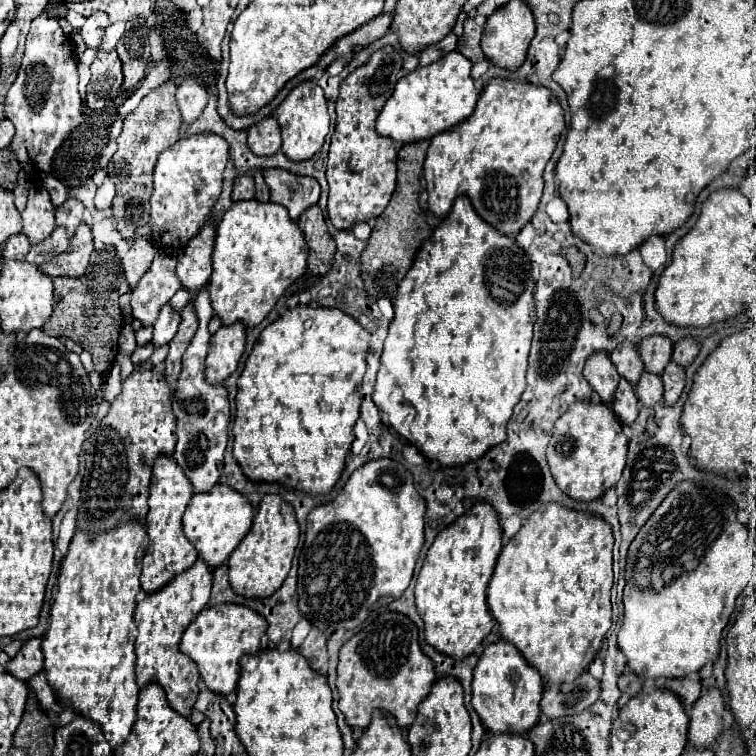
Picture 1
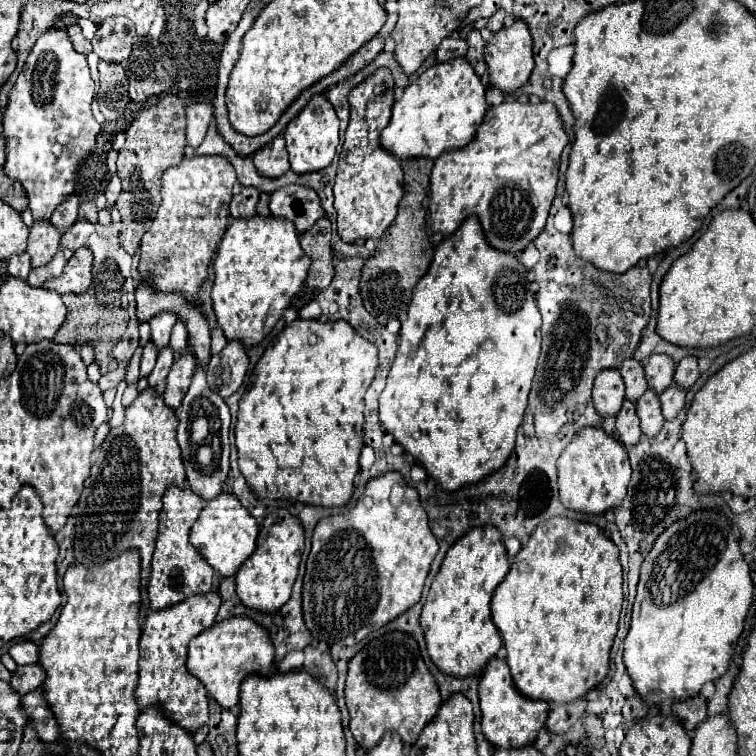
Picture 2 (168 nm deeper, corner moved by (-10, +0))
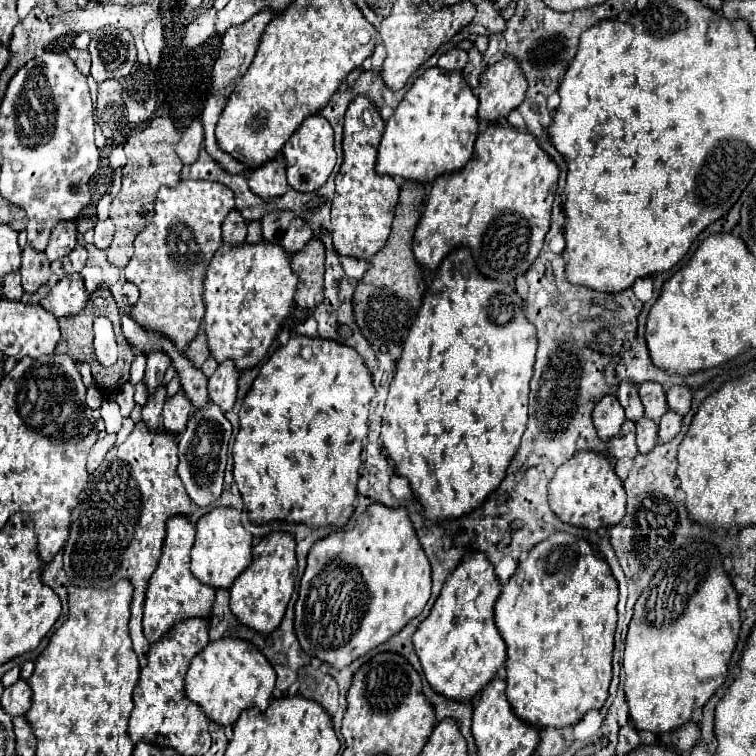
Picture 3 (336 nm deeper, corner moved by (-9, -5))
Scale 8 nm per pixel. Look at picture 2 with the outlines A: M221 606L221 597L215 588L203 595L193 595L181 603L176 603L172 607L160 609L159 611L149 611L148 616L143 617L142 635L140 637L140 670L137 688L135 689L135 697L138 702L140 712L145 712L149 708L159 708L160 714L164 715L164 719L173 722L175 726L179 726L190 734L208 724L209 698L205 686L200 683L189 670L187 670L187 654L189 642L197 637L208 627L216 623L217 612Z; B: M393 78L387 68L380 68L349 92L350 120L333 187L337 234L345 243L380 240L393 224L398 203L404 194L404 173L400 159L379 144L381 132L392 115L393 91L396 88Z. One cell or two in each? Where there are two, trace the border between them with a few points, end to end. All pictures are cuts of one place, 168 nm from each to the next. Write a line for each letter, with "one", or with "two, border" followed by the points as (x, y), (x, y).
A: one
B: one

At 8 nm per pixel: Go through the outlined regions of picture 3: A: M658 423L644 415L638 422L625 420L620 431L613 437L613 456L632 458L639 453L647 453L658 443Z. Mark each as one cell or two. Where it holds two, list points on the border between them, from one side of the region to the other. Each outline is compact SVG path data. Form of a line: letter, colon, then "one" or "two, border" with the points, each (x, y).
A: two, border (635, 423), (634, 438), (639, 452)

